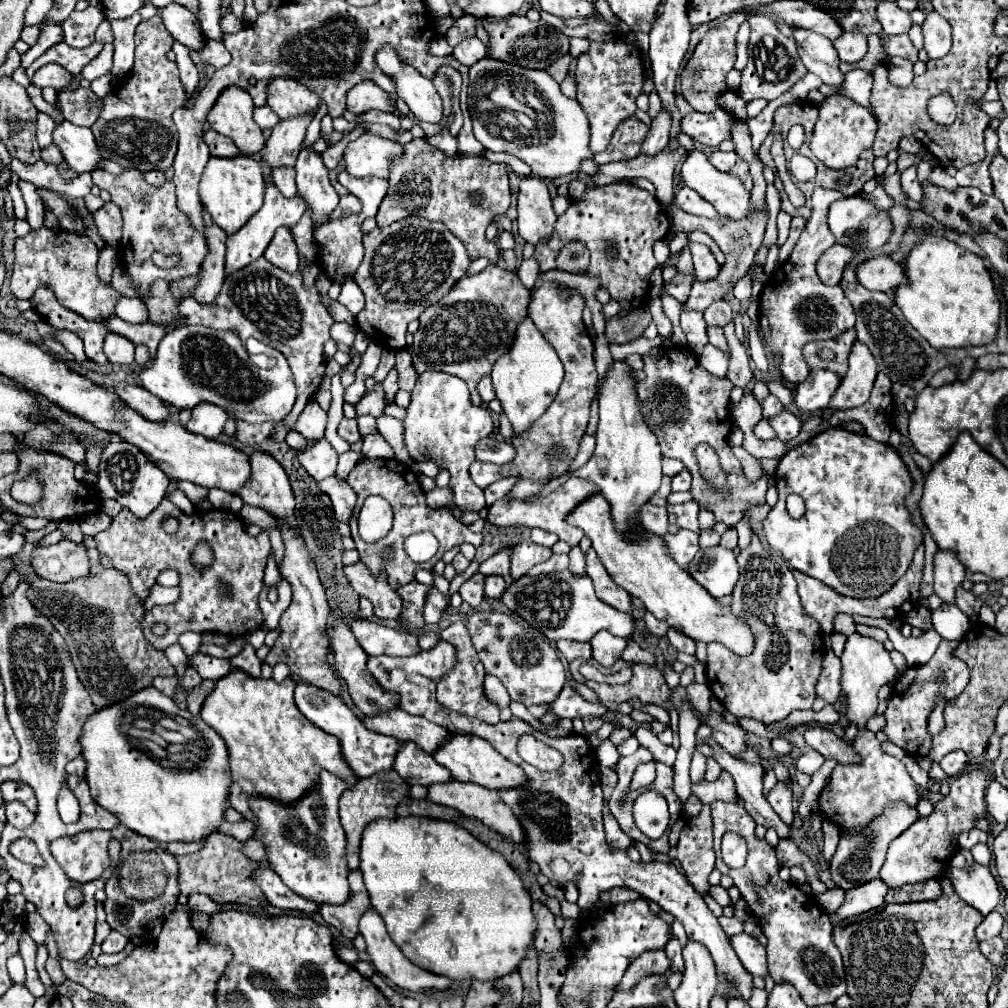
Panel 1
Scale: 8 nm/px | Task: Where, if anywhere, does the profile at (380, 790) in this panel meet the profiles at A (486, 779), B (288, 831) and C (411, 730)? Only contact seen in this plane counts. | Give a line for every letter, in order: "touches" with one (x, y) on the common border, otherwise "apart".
A: apart
B: touches (343, 830)
C: apart

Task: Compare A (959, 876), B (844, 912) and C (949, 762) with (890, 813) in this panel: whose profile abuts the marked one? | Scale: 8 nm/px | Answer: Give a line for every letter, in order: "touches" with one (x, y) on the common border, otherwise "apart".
A: apart
B: touches (861, 884)
C: apart

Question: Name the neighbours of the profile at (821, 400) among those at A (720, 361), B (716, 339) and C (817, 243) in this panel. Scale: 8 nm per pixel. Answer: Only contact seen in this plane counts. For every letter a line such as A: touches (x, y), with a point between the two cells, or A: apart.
A: apart
B: apart
C: touches (804, 378)

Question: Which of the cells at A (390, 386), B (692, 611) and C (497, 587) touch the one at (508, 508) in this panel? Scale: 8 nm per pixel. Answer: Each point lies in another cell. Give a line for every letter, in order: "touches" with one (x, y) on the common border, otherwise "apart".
A: apart
B: touches (573, 510)
C: apart

